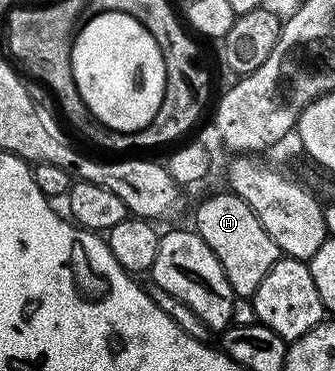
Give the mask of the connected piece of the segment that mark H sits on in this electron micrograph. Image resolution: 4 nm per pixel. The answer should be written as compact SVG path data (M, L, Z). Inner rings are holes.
M225 193L204 199L194 214L192 226L204 244L212 248L216 260L220 260L220 268L224 268L224 276L228 276L234 297L253 299L256 288L260 288L260 280L268 276L270 269L283 257L283 252L276 240L264 232L264 224L260 224L256 212L234 193Z

